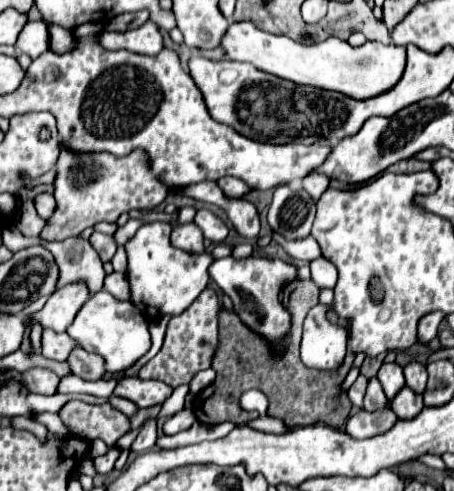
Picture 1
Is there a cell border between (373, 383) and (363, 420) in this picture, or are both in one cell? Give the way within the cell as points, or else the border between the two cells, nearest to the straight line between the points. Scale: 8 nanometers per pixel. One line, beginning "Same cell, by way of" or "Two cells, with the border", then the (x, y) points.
Two cells, with the border (363, 408), (367, 410), (385, 408), (385, 406), (388, 404), (388, 400)

